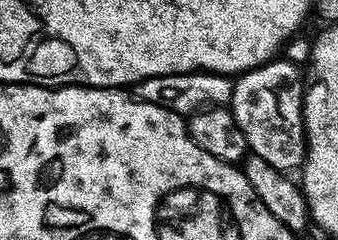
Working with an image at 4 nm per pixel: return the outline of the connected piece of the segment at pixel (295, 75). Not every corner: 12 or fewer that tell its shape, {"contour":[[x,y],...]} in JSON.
{"contour":[[275,58],[233,81],[249,151],[285,174],[306,162],[304,76]]}

